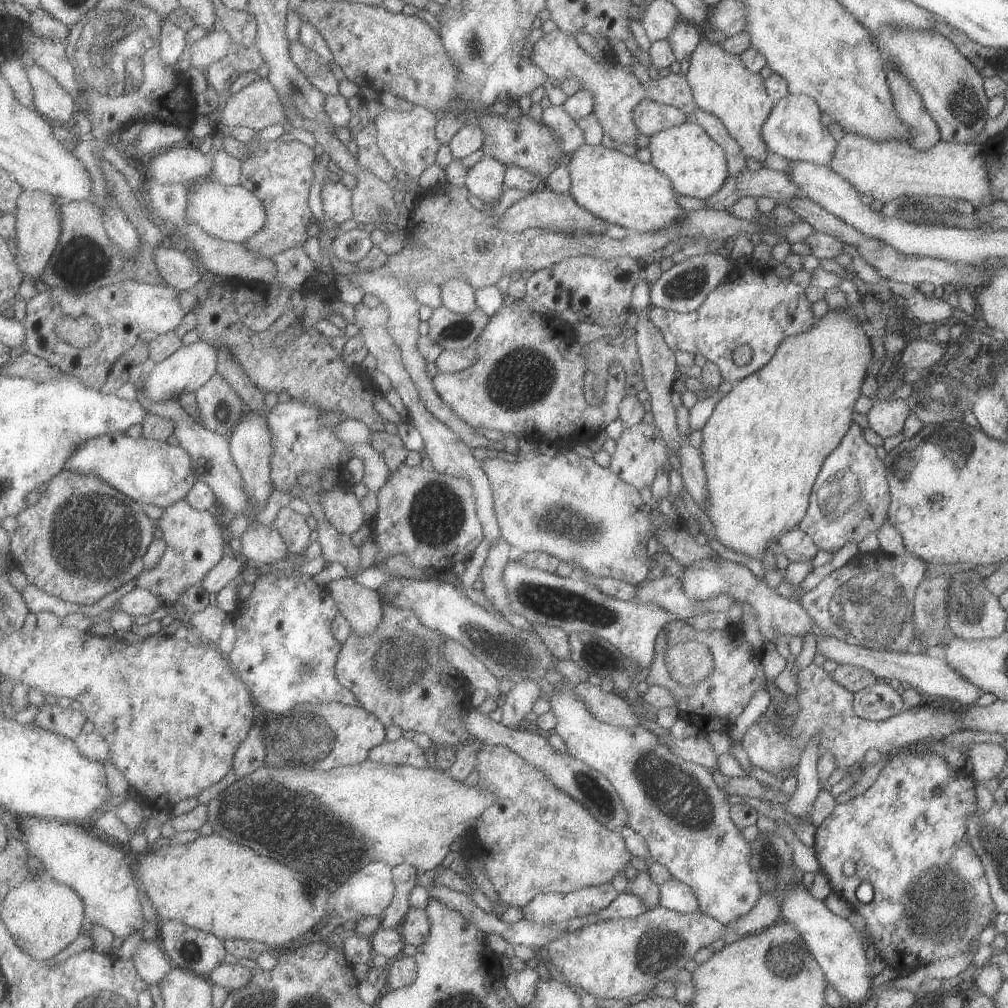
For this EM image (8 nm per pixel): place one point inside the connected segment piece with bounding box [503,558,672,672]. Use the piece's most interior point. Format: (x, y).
(541, 597)

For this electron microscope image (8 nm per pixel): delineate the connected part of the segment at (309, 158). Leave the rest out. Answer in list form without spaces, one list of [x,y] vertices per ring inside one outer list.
[[[300,140],[274,142],[250,142],[252,156],[244,161],[242,185],[254,191],[264,202],[268,212],[268,224],[246,244],[258,256],[274,258],[293,248],[300,248],[308,240],[310,224],[316,221],[314,209],[310,208],[310,194],[316,182],[316,162],[319,156],[312,146]]]

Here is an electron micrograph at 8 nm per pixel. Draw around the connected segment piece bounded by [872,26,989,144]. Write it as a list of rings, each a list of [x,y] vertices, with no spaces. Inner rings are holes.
[[[886,26],[880,28],[878,34],[872,35],[874,46],[880,50],[882,58],[888,64],[896,66],[900,74],[908,78],[908,82],[918,90],[926,110],[934,118],[941,134],[941,140],[947,143],[975,144],[974,140],[983,130],[988,116],[982,116],[976,124],[964,126],[958,122],[952,114],[950,100],[952,94],[962,90],[962,86],[972,86],[978,94],[980,102],[984,102],[984,108],[988,108],[989,98],[985,93],[983,76],[980,71],[956,48],[956,45],[940,33],[930,30],[910,30],[910,28],[894,28]]]

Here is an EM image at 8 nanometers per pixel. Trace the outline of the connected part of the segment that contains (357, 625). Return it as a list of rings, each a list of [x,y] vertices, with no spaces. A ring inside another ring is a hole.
[[[344,577],[329,583],[330,590],[360,636],[372,636],[382,626],[386,608],[381,590],[374,590]]]

